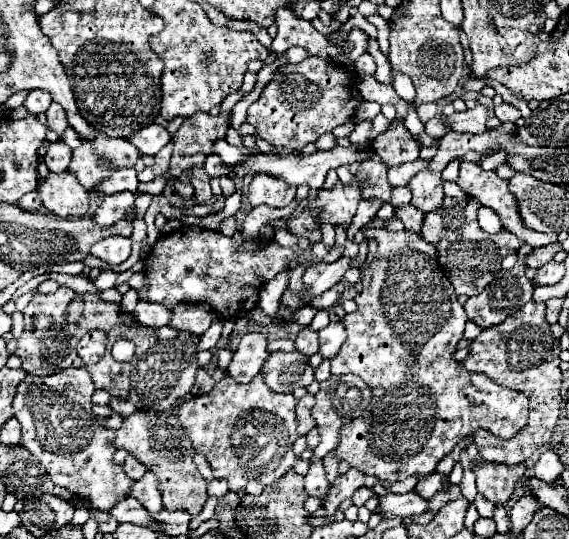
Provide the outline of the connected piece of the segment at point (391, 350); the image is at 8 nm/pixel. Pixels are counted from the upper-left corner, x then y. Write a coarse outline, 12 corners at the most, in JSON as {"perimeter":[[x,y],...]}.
{"perimeter":[[437,245],[377,255],[331,373],[373,399],[337,459],[401,481],[529,399],[453,359],[467,315]]}

